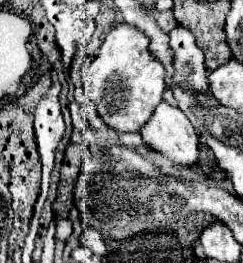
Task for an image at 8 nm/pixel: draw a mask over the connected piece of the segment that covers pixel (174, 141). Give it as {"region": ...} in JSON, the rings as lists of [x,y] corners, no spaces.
{"region":[[[167,102],[157,104],[153,116],[141,128],[143,142],[177,168],[191,168],[199,158],[199,134],[189,118]]]}

